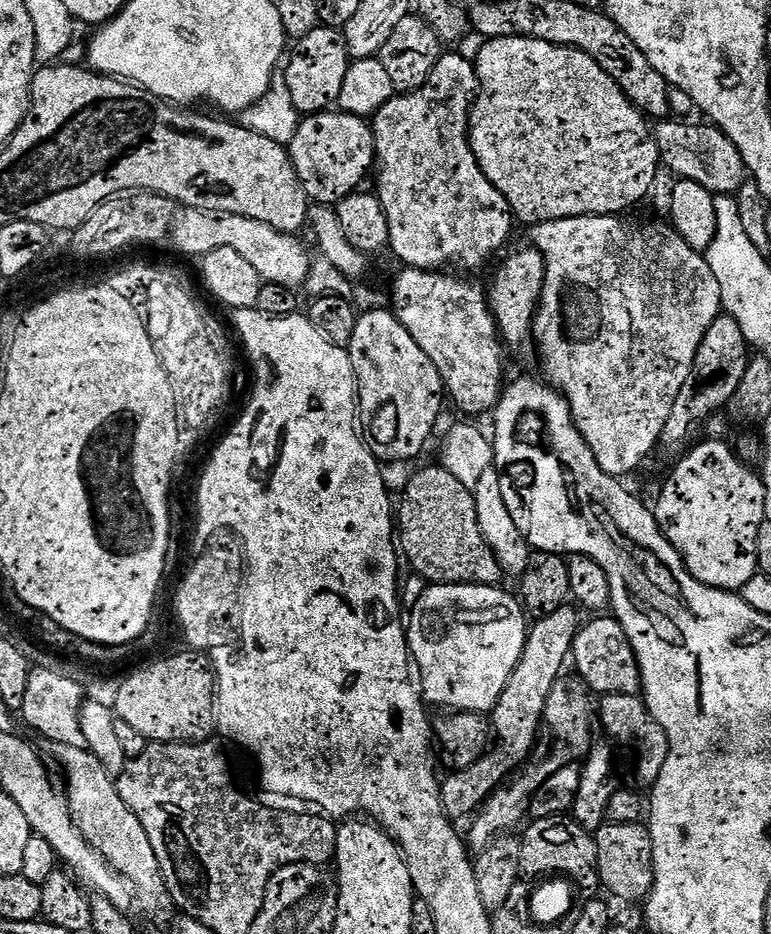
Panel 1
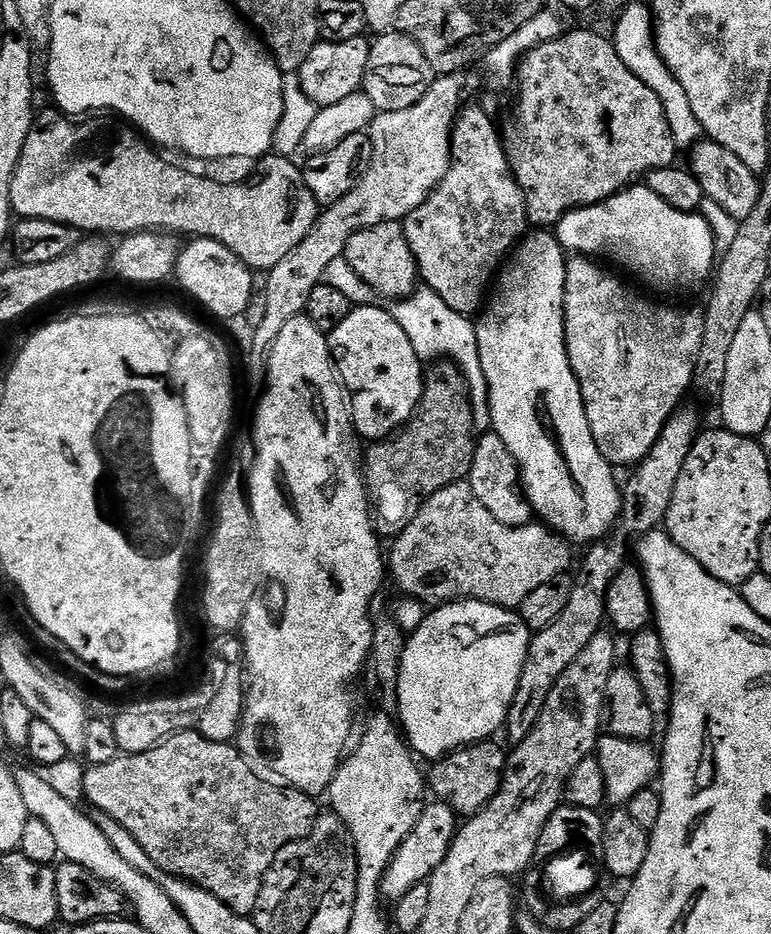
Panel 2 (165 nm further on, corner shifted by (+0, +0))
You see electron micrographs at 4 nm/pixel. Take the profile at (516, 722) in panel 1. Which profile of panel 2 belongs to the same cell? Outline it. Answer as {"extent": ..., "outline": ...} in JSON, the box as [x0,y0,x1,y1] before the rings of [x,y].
{"extent":[380,802,458,906],"outline":[[[439,802],[425,803],[422,818],[418,818],[418,826],[414,826],[414,830],[410,830],[410,834],[406,834],[406,842],[402,842],[402,846],[398,846],[398,850],[393,854],[390,866],[382,878],[380,883],[381,901],[388,903],[389,900],[389,905],[394,906],[410,890],[414,890],[414,886],[427,884],[428,879],[434,874],[434,870],[438,870],[438,866],[442,866],[442,858],[446,858],[446,854],[454,842],[457,827],[458,817],[450,805]]]}

